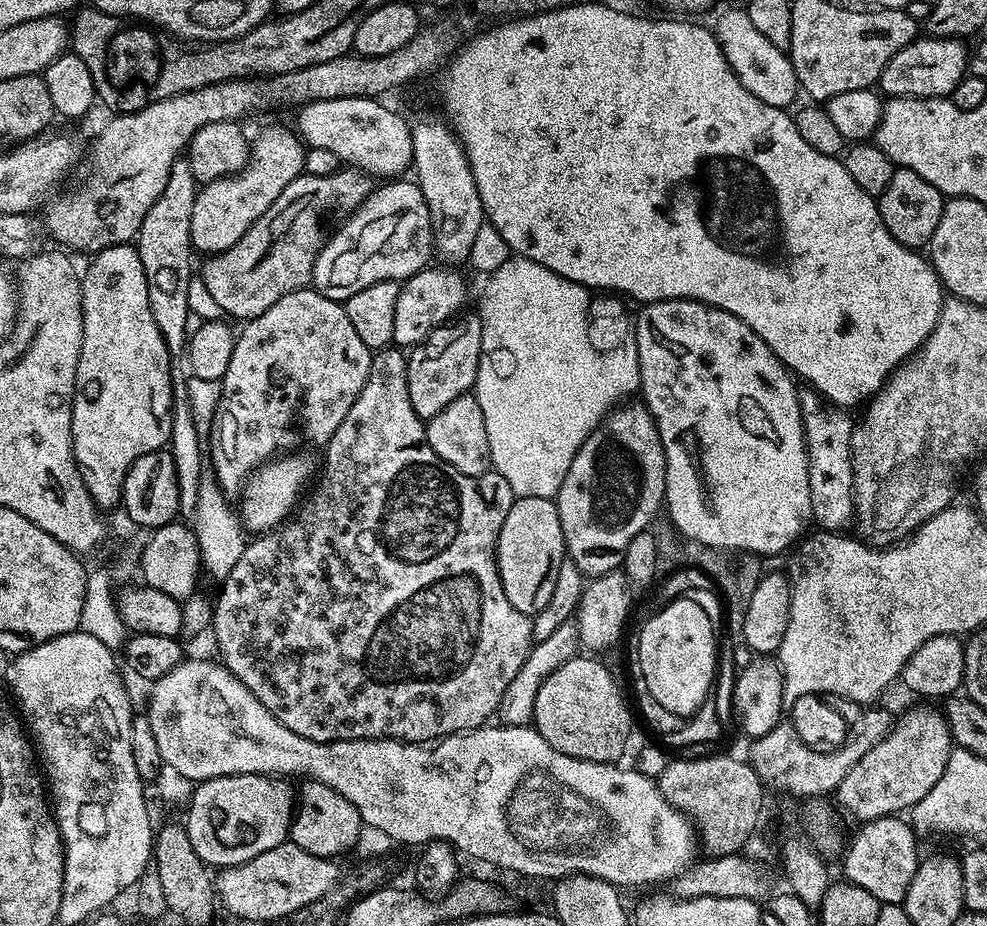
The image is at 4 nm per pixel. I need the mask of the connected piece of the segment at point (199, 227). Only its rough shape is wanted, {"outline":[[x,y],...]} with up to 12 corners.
{"outline":[[264,128],[247,164],[203,185],[191,247],[225,252],[304,172],[291,129]]}

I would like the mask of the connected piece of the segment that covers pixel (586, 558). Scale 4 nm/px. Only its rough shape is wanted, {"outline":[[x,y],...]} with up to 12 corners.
{"outline":[[612,409],[554,497],[581,576],[617,571],[661,511],[666,454]]}

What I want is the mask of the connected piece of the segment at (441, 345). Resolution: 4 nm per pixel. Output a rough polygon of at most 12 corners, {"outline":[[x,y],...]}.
{"outline":[[479,315],[433,329],[408,356],[408,390],[430,418],[473,391]]}

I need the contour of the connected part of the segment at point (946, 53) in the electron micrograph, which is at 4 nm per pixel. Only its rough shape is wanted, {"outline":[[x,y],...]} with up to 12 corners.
{"outline":[[917,38],[882,70],[885,97],[951,97],[959,39]]}

